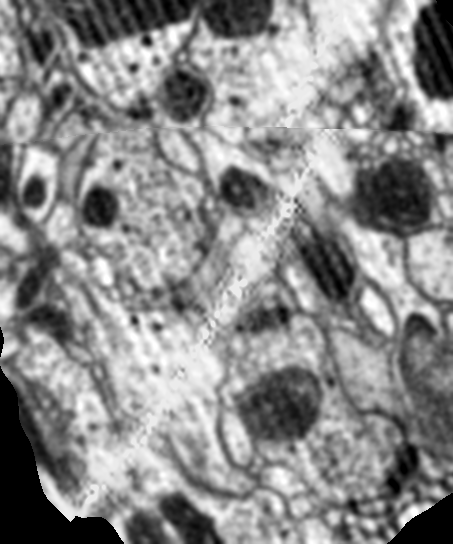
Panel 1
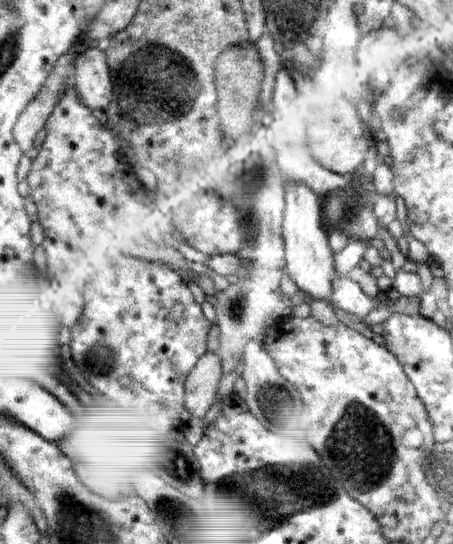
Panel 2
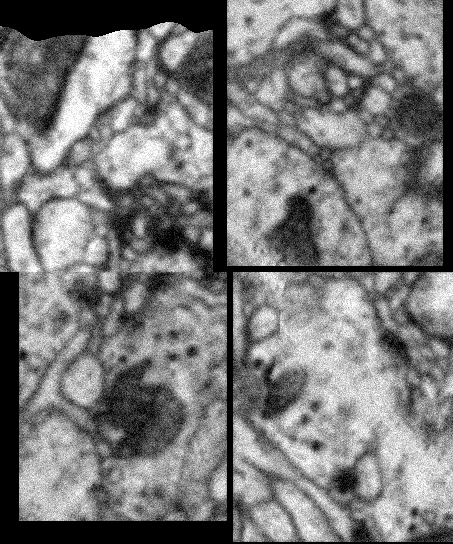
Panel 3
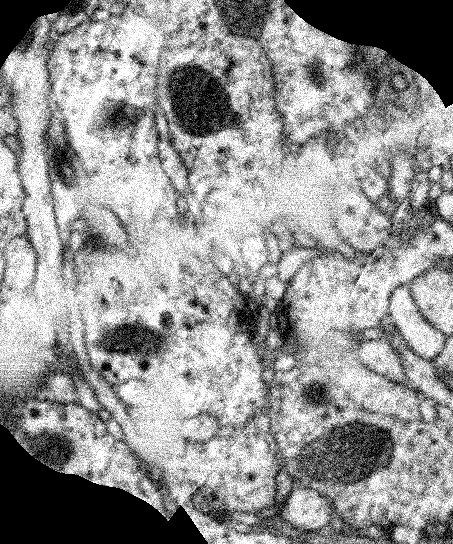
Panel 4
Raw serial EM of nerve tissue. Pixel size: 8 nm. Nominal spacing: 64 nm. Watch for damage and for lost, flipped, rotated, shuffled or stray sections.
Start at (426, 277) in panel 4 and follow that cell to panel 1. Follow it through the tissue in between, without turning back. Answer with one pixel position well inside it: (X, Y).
(432, 264)

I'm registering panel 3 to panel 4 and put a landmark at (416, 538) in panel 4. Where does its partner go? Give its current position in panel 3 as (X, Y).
(141, 290)

